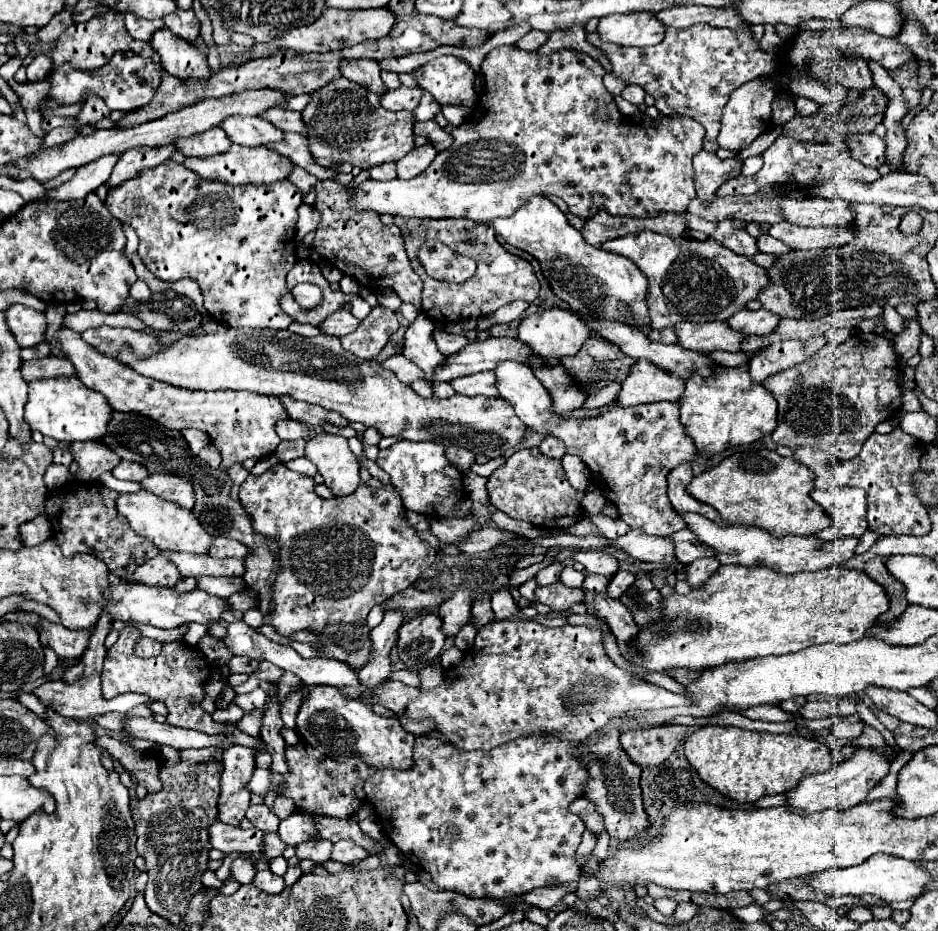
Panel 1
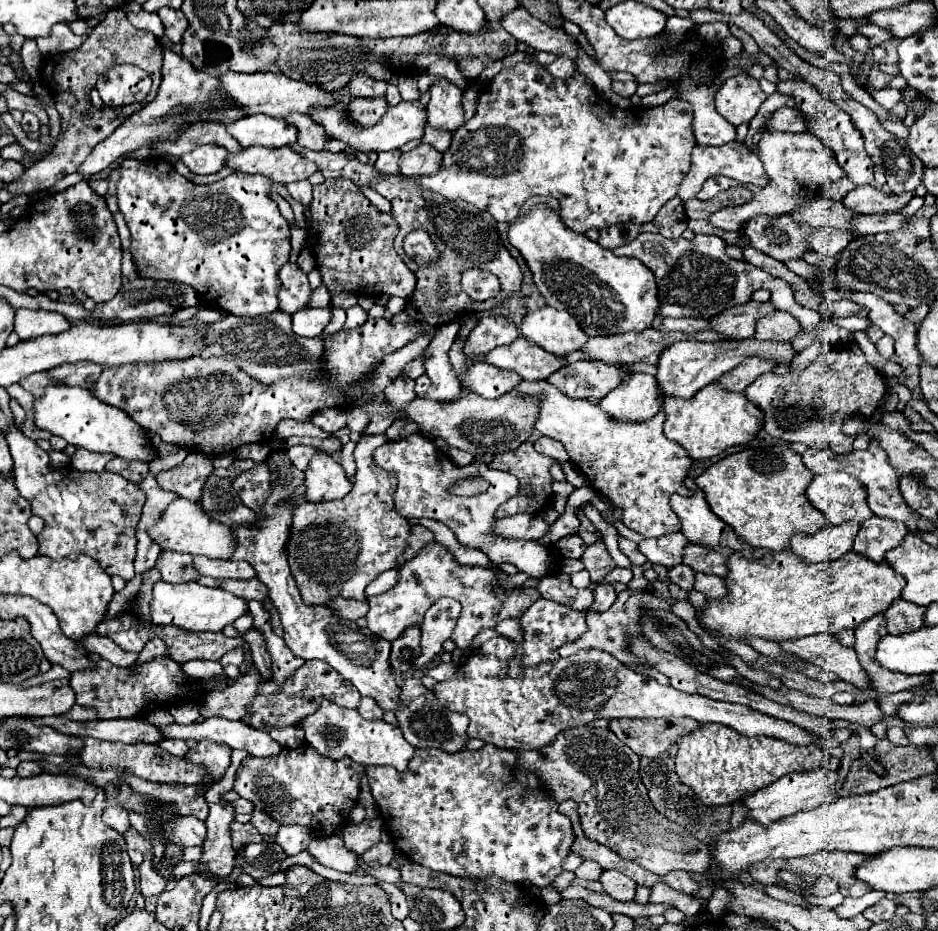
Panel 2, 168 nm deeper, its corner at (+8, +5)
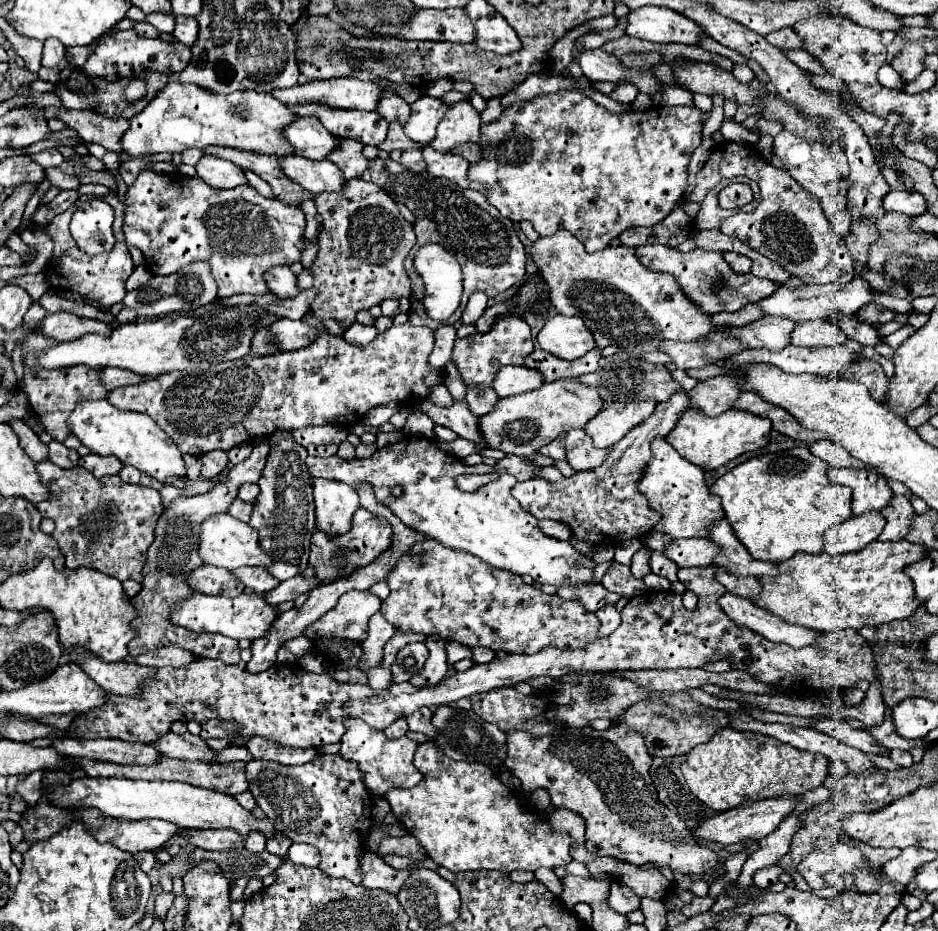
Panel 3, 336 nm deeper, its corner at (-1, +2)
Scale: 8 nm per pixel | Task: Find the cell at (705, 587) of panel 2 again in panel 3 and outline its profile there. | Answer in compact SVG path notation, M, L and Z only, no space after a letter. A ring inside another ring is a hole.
M727 591L719 597L717 603L721 605L721 609L725 611L725 615L731 621L763 635L765 639L769 639L773 643L785 643L793 649L801 649L801 647L817 643L817 637L819 637L817 631L785 623L777 615L755 607L751 603L751 599L747 599L747 597L733 595Z

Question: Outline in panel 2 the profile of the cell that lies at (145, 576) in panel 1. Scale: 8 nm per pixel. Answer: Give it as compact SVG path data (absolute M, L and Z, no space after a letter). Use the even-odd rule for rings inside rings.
M164 550L156 562L156 568L160 570L162 580L170 584L196 582L200 578L200 572L194 568L194 560L190 554Z

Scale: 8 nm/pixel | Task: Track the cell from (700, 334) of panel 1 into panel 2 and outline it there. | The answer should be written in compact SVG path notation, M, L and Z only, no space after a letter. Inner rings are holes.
M746 302L740 306L732 306L712 318L712 330L724 334L728 340L744 340L754 336L756 322L764 316L772 316L778 308L772 302Z

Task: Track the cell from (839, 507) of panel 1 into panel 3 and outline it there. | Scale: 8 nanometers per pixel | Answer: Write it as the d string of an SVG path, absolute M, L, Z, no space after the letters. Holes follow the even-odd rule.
M829 469L829 479L839 485L847 485L853 491L851 511L853 515L861 515L867 511L881 511L889 505L893 493L887 481L867 469Z

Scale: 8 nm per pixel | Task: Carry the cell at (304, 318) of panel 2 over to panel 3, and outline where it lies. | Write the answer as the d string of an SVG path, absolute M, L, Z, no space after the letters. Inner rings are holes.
M277 319L273 323L273 329L271 331L275 333L275 341L279 343L279 347L283 351L301 349L301 347L309 345L309 341L313 341L313 337L317 337L317 329L313 329L303 319L299 319L299 321Z

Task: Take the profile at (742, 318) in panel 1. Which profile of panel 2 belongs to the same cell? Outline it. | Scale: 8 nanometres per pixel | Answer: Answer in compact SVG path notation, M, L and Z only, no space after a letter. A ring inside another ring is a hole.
M776 312L772 318L764 318L756 326L756 338L758 340L778 340L786 342L792 340L796 334L802 332L800 322L788 314L788 312Z

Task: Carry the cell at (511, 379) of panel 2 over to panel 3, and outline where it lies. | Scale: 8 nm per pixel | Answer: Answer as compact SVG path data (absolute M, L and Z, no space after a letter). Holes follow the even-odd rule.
M505 367L497 371L497 377L493 379L491 387L497 391L499 397L511 397L539 389L541 385L543 385L543 375L539 371L527 367Z

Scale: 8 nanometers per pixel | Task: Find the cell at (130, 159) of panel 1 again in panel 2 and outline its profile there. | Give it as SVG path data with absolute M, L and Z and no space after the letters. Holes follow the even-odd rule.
M204 122L204 124L192 124L188 126L176 142L160 142L160 144L152 144L158 154L166 156L166 154L174 154L174 156L182 156L186 152L192 152L196 146L202 144L216 144L226 148L230 154L238 154L242 152L242 146L228 134L228 130L222 124L212 124L212 122Z

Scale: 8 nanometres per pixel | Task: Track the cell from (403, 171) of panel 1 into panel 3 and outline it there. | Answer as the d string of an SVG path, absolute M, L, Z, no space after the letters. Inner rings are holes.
M431 145L423 147L423 157L427 163L427 173L449 179L461 187L469 187L469 189L477 189L477 191L481 189L479 183L473 183L467 179L469 163L463 157L459 157L455 153L441 153L441 151L433 149Z

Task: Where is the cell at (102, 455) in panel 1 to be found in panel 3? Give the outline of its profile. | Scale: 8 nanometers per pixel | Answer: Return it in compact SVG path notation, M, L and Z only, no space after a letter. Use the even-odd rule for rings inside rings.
M89 453L79 459L79 465L87 471L91 471L95 477L105 477L105 475L117 475L123 463L117 457L101 457L95 453Z

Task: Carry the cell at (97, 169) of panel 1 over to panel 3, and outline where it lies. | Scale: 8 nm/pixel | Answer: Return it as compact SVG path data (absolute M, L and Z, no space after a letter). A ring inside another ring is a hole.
M169 81L157 97L131 119L121 139L121 157L143 157L149 153L183 153L185 149L205 145L229 145L265 155L293 155L291 145L281 135L281 127L295 119L285 105L269 93L235 91L231 95L209 93L197 85Z

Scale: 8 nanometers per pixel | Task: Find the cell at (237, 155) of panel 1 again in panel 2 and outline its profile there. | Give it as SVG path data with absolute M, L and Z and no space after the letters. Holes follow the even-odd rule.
M262 146L246 148L240 154L230 154L226 166L244 174L260 174L280 184L308 180L314 172L318 172L314 162L288 146L280 150L268 150Z

